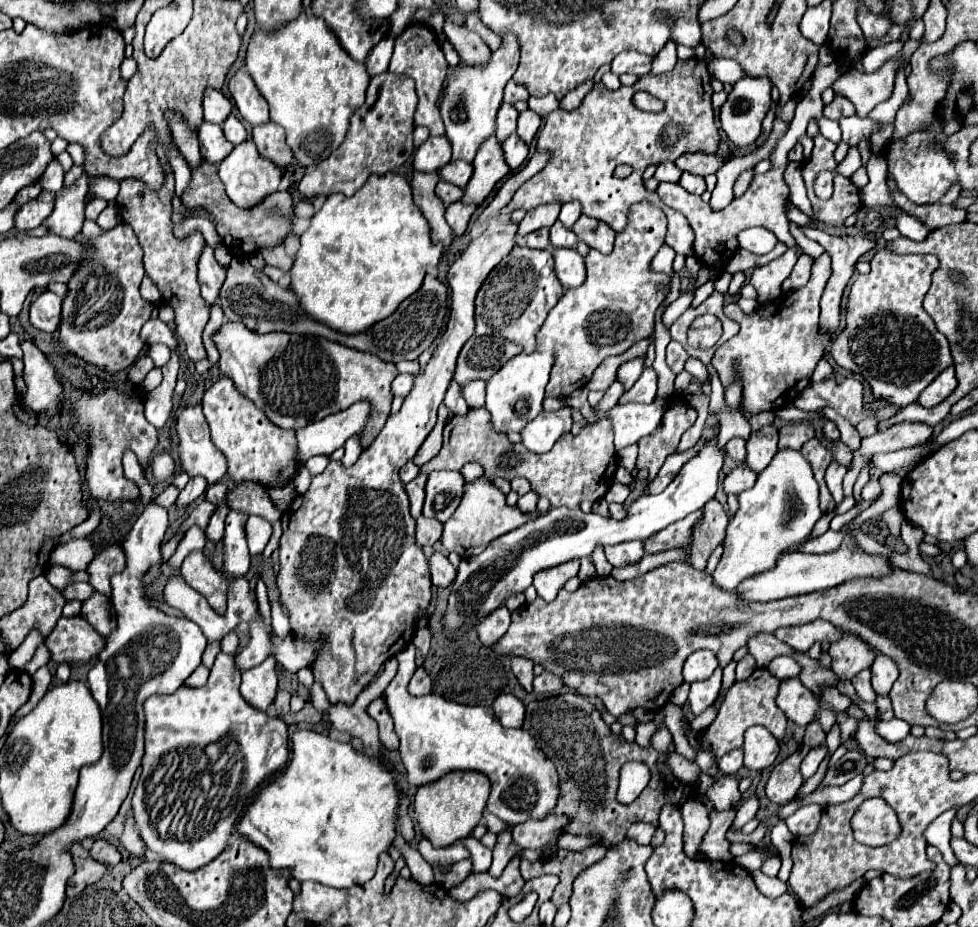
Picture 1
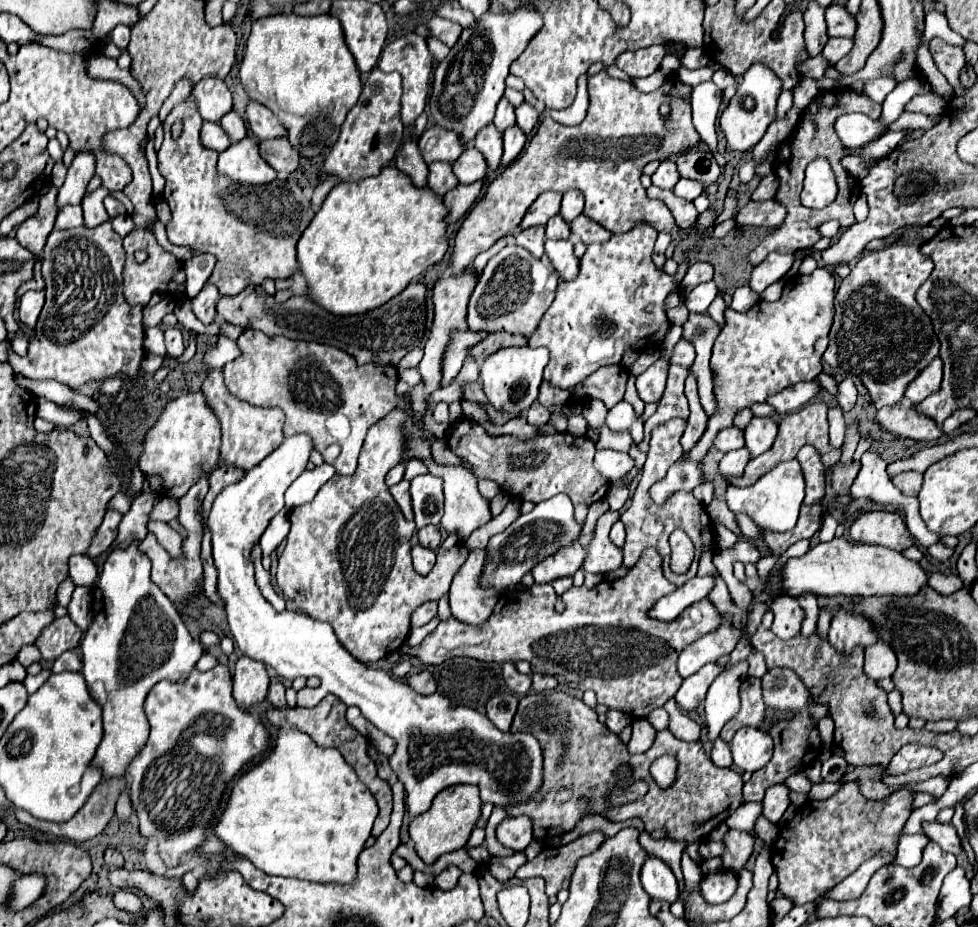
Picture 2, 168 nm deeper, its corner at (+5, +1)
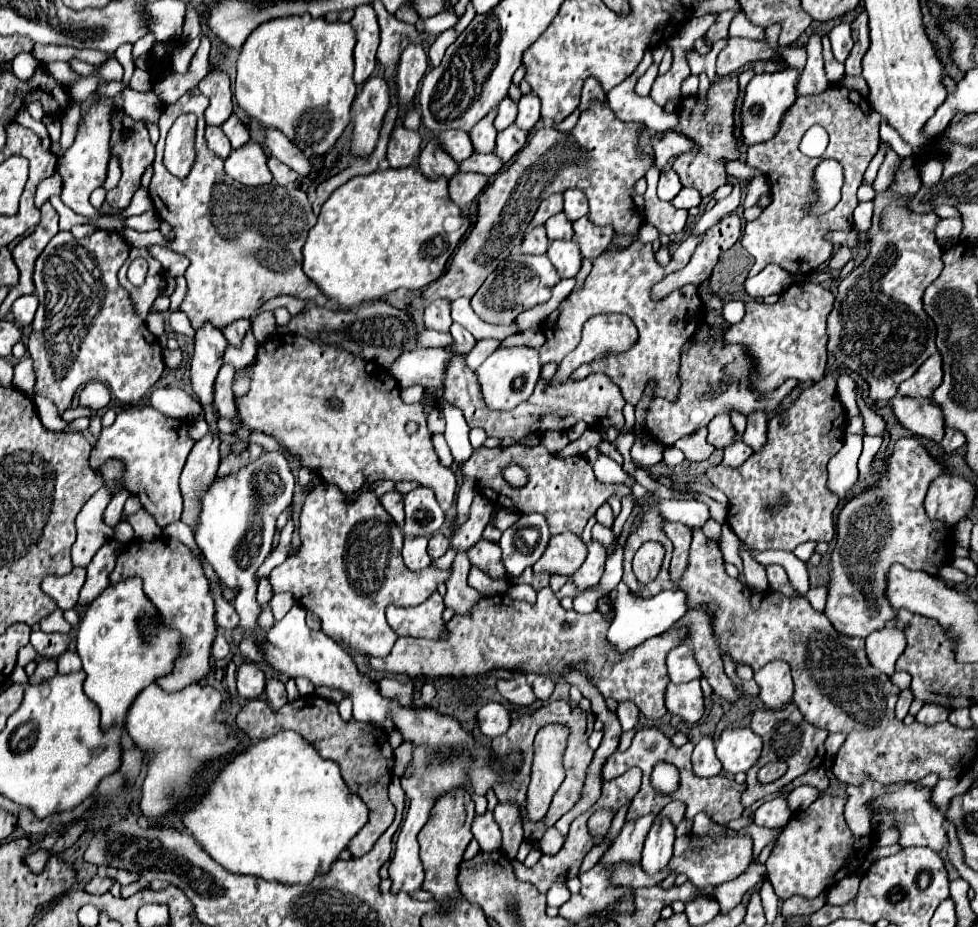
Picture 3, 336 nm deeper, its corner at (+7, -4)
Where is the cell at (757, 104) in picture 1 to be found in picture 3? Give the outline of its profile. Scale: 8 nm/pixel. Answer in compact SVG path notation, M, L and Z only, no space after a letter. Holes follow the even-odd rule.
M783 69L775 73L759 73L751 79L745 91L745 101L741 109L741 121L743 121L743 141L745 145L755 145L761 141L769 141L781 125L783 115L789 111L789 107L797 101L797 85L799 71L797 69Z

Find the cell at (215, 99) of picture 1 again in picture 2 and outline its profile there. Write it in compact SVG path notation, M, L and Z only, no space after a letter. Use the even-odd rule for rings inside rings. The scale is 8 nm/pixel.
M203 78L193 86L191 96L197 104L197 112L201 114L201 118L209 122L219 122L221 116L233 108L231 92L223 80Z

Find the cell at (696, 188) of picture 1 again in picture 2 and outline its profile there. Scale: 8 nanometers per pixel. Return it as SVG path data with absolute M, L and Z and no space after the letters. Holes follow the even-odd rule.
M681 178L681 180L675 184L673 192L675 192L677 196L687 198L687 200L695 200L695 198L703 192L703 184L699 184L697 180L687 180L687 178Z

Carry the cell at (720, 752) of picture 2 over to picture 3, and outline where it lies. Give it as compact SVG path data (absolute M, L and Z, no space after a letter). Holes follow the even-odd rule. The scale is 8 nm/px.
M703 737L693 751L693 771L699 777L715 777L721 773L721 763L715 757L715 745L711 737Z

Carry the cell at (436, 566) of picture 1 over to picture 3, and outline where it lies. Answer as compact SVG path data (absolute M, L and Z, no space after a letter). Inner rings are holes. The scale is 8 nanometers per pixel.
M413 537L403 541L403 561L411 571L419 571L429 567L431 557L427 555L429 537Z

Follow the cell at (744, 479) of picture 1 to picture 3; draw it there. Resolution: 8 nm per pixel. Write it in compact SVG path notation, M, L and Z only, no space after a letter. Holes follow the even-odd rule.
M737 439L735 443L731 443L727 449L725 449L725 457L723 457L723 463L727 467L739 467L745 463L745 459L753 453L753 449L749 449L749 445L745 445L741 439Z

